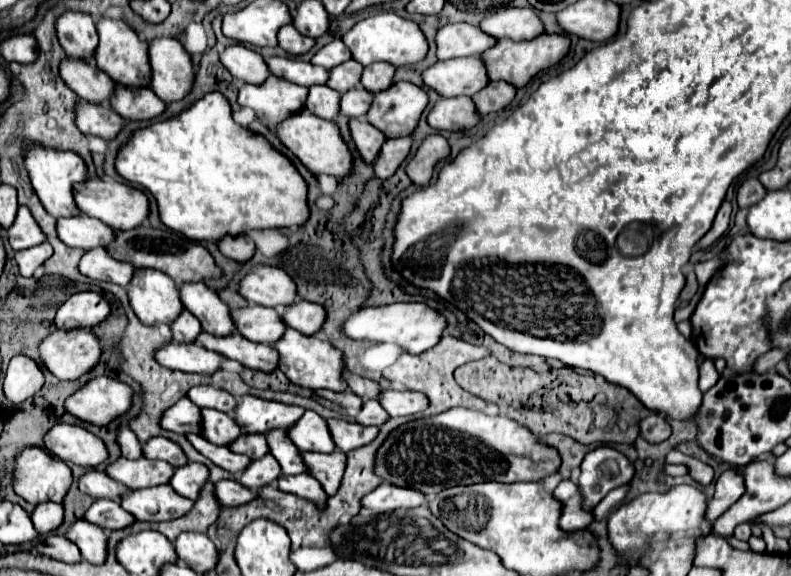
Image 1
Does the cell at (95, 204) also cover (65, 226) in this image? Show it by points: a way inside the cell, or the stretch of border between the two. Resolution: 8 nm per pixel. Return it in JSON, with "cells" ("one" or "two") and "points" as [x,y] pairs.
{"cells":"two","points":[[79,213],[85,213],[90,217],[98,218],[100,219],[100,221],[103,221],[106,225],[109,225],[114,230]]}

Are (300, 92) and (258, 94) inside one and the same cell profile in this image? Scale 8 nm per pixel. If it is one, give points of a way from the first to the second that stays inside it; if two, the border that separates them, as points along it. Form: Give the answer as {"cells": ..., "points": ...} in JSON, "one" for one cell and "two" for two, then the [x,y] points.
{"cells":"one","points":[[286,96]]}

